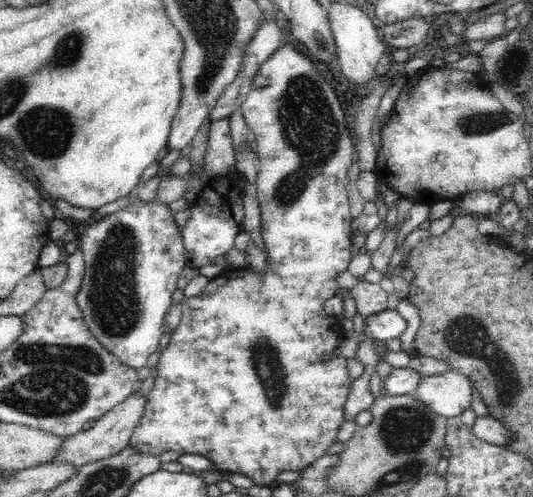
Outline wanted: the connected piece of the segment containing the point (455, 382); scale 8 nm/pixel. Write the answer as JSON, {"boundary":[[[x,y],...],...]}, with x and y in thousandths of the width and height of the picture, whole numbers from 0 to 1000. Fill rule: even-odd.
{"boundary":[[[839,744],[831,753],[794,757],[773,797],[837,841],[863,837],[884,815],[887,769],[867,751]]]}

